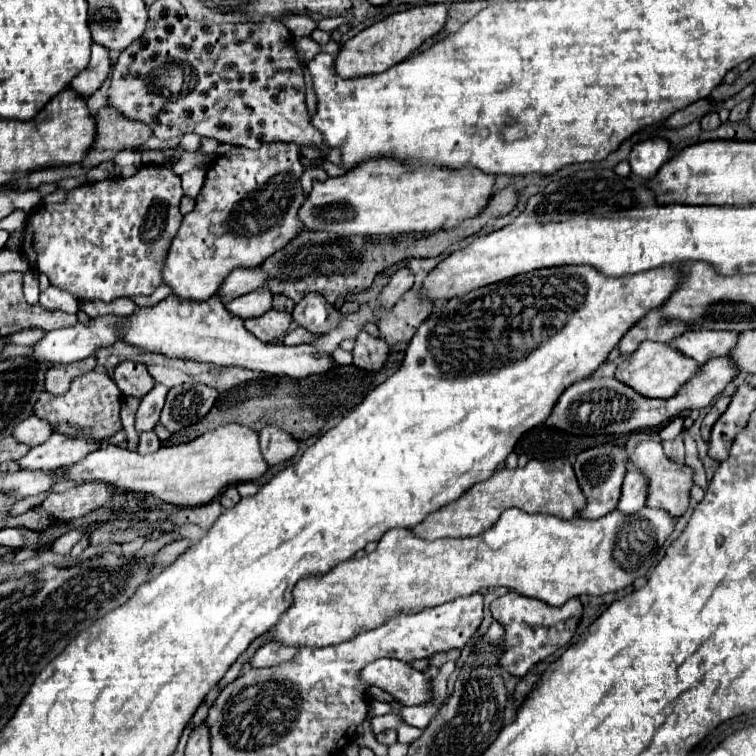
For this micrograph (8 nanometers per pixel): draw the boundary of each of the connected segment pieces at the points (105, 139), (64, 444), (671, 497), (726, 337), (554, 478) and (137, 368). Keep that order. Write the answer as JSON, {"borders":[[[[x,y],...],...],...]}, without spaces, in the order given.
{"borders":[[[[102,107],[96,117],[96,137],[94,145],[86,153],[86,157],[78,165],[68,165],[62,169],[62,177],[74,177],[90,171],[98,163],[112,161],[116,151],[120,149],[136,149],[148,139],[148,133],[152,135],[150,127],[146,127],[140,121],[124,119],[120,111],[112,107]]],[[[52,433],[46,443],[32,447],[26,453],[26,457],[20,457],[18,465],[22,469],[30,469],[30,471],[68,467],[96,449],[98,449],[98,445],[88,437],[70,439],[60,433]]],[[[642,441],[642,443],[638,443],[634,453],[628,455],[626,463],[628,463],[628,469],[638,469],[646,477],[646,481],[648,481],[646,505],[648,507],[666,509],[674,517],[680,517],[688,509],[688,503],[690,503],[690,495],[688,493],[690,493],[690,487],[694,485],[692,483],[692,469],[682,465],[682,463],[672,461],[664,453],[662,443],[658,443],[658,441]]],[[[686,331],[678,339],[674,339],[670,345],[682,351],[684,355],[692,357],[700,365],[714,357],[728,355],[734,345],[738,343],[740,333],[734,331]]],[[[565,458],[531,459],[526,467],[498,469],[486,481],[474,483],[460,499],[432,511],[422,523],[412,527],[418,539],[440,537],[472,537],[490,529],[504,509],[518,507],[526,513],[550,513],[562,519],[572,519],[584,505],[584,495],[578,487],[572,465]]],[[[122,361],[114,369],[112,379],[118,385],[118,389],[122,391],[123,396],[140,399],[154,387],[154,379],[146,371],[146,367],[142,363],[134,363],[134,361]]]]}

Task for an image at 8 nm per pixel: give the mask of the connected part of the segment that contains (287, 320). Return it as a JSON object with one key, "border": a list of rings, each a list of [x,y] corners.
{"border":[[[270,309],[270,311],[264,313],[262,317],[248,319],[248,321],[244,323],[244,327],[246,327],[254,337],[258,337],[260,341],[272,341],[272,339],[282,337],[282,335],[288,331],[290,323],[292,323],[290,313],[280,313],[280,311]]]}

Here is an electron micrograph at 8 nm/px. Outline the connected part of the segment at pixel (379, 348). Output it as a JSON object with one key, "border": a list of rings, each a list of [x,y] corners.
{"border":[[[364,331],[356,337],[352,355],[354,355],[356,367],[368,369],[368,371],[378,371],[388,357],[388,345],[386,345],[386,341],[372,337]]]}

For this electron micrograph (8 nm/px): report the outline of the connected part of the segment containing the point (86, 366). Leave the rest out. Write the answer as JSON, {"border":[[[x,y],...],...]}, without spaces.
{"border":[[[90,355],[84,361],[78,363],[70,363],[70,365],[54,365],[46,371],[46,391],[54,393],[54,395],[62,395],[68,391],[72,379],[92,371],[96,367],[96,355]]]}

